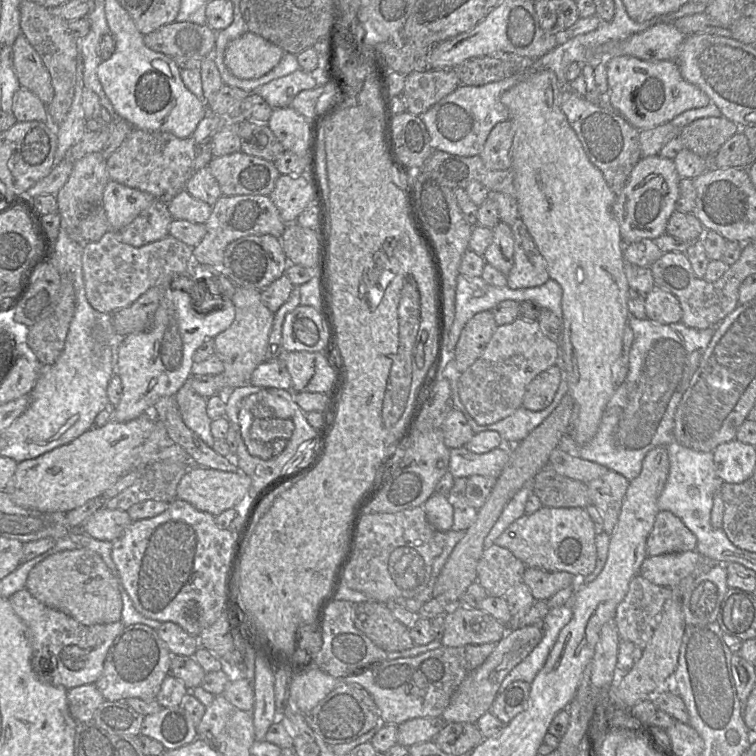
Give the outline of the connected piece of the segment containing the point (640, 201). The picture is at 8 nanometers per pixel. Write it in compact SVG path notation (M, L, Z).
M659 155L641 157L613 204L613 214L619 223L623 249L624 245L642 239L656 239L665 233L667 222L676 210L679 179L673 160Z

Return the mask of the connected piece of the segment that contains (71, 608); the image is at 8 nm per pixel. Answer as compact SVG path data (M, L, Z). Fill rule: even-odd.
M82 548L58 552L37 564L28 575L26 589L42 604L91 626L121 620L119 582L118 575L110 571L97 553Z

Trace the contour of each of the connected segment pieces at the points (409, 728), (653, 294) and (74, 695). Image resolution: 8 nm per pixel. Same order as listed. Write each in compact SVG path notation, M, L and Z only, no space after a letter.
M441 717L410 719L398 725L397 744L409 748L418 743L433 741L446 725Z
M656 285L645 295L645 311L646 319L661 324L680 322L683 313L678 299Z
M95 684L81 685L67 690L71 716L77 723L92 720L95 710L106 701Z

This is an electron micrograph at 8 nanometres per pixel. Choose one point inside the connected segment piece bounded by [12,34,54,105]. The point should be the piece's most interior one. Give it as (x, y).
(32, 74)

